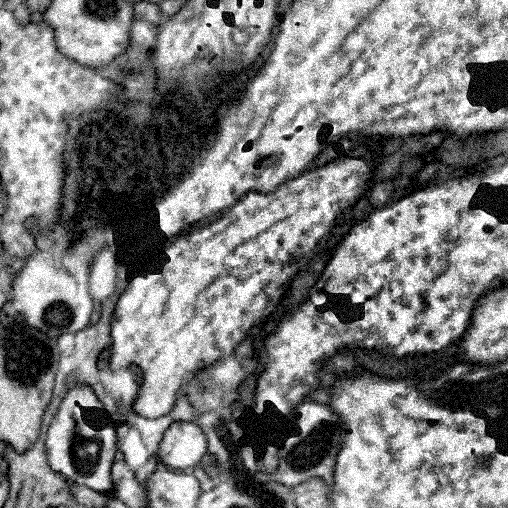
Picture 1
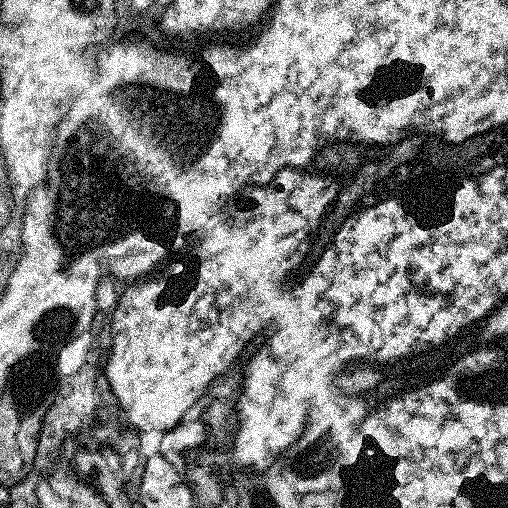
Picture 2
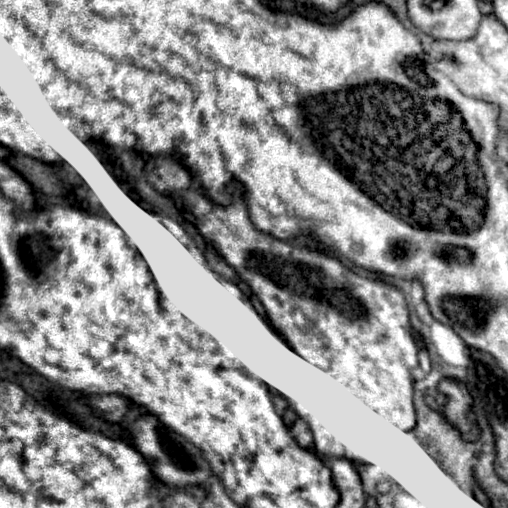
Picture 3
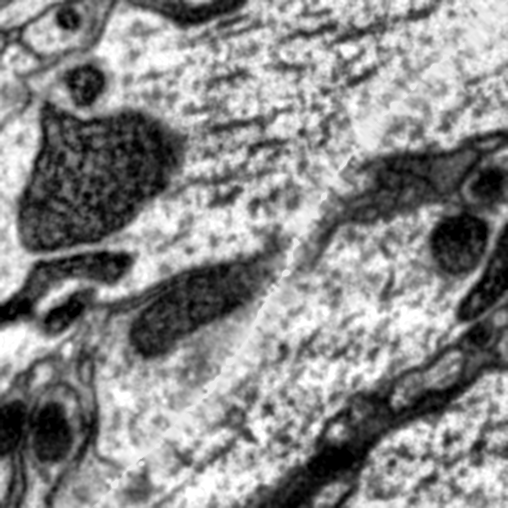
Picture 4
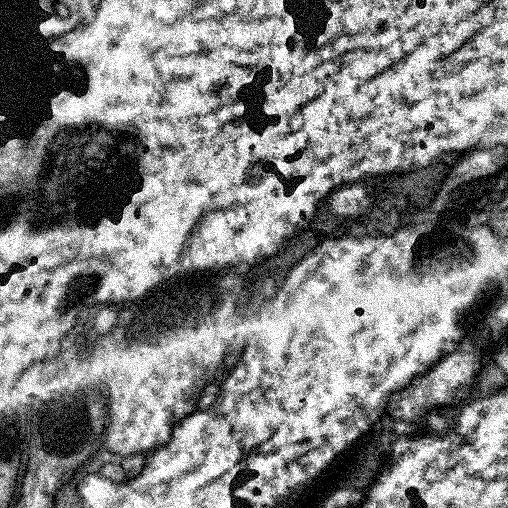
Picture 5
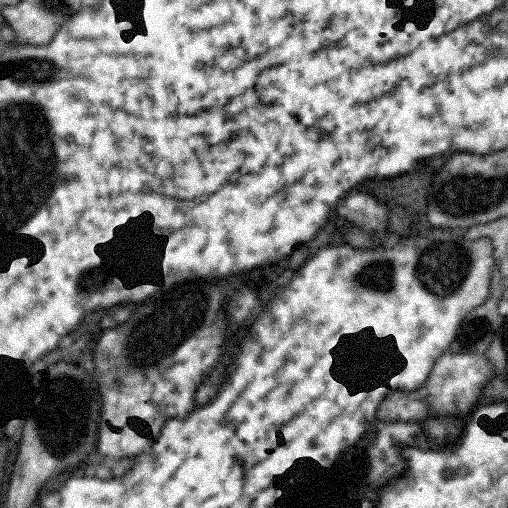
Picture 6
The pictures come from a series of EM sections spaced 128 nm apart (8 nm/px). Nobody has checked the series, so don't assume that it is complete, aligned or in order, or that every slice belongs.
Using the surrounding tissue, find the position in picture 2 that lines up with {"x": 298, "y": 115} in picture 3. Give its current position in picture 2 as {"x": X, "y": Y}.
{"x": 216, "y": 119}

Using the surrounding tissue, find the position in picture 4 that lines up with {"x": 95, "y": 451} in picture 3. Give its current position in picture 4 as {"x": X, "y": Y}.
{"x": 407, "y": 432}

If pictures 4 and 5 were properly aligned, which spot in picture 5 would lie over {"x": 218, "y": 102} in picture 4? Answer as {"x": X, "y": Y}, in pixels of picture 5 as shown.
{"x": 217, "y": 96}

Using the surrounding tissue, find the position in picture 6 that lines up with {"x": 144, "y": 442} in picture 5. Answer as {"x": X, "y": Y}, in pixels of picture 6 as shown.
{"x": 137, "y": 444}

